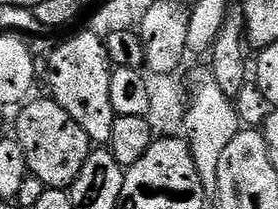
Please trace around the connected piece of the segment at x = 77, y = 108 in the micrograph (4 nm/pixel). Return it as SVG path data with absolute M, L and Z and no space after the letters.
M88 31L69 37L49 57L49 85L54 101L87 131L90 142L108 146L114 112L111 107L111 68L105 39Z

